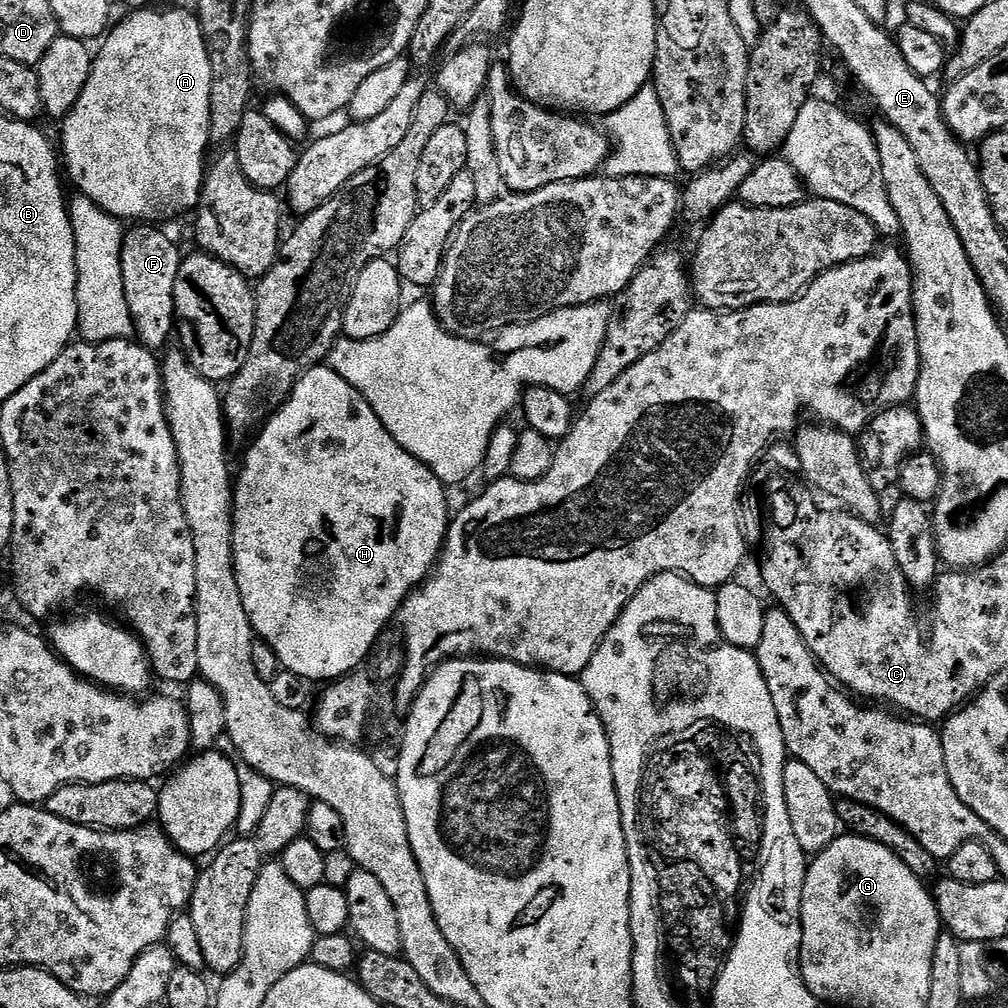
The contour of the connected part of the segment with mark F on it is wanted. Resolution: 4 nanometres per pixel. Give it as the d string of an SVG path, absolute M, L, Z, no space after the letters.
M136 226L124 237L122 276L126 290L126 302L130 306L132 321L136 327L134 336L144 347L160 350L178 328L174 284L178 282L178 270L182 251L156 226Z

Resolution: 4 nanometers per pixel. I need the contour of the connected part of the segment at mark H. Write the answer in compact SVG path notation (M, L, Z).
M317 366L311 368L309 372L305 372L296 382L295 388L292 389L292 395L284 401L284 404L264 421L262 427L259 429L258 435L255 437L256 441L248 448L248 453L244 456L244 465L241 466L240 472L238 468L238 475L234 480L234 495L232 497L232 507L234 509L233 532L235 534L235 558L236 558L236 577L240 586L240 593L244 598L244 605L248 611L248 617L252 623L253 633L257 637L260 636L269 644L270 647L276 651L276 656L281 660L283 667L294 674L302 674L302 678L313 682L331 682L339 680L341 676L351 676L357 671L356 668L364 659L373 655L374 649L379 645L381 636L384 635L388 624L392 619L397 619L398 613L404 607L404 601L412 595L413 591L420 587L432 575L441 553L444 550L444 541L448 539L448 525L450 523L450 512L448 516L448 492L449 489L440 481L435 473L431 472L425 464L418 458L414 458L400 445L395 438L386 430L386 426L382 426L382 422L378 418L378 414L370 406L368 399L359 392L354 386L337 374L333 368L327 366Z

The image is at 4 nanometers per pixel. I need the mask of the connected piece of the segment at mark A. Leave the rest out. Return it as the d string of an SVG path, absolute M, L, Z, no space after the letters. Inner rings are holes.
M154 8L137 9L129 13L128 17L119 21L103 39L104 45L101 46L100 52L95 53L92 61L92 69L90 70L90 78L86 82L86 86L82 90L82 94L78 98L78 102L73 106L71 112L63 117L62 124L64 124L64 152L62 148L62 160L66 165L66 172L72 175L72 180L77 184L79 191L85 196L94 198L103 206L112 216L119 216L121 221L129 222L128 220L136 220L132 222L160 222L156 220L164 220L167 216L180 216L183 212L191 213L193 209L201 203L200 191L204 188L204 178L206 175L206 160L204 164L204 155L207 154L208 148L210 149L210 141L212 139L212 131L210 130L210 112L211 112L211 94L212 94L212 67L210 66L210 54L208 53L208 44L205 42L205 36L202 34L202 28L199 17L192 11L192 13L174 8L172 10L154 10Z

